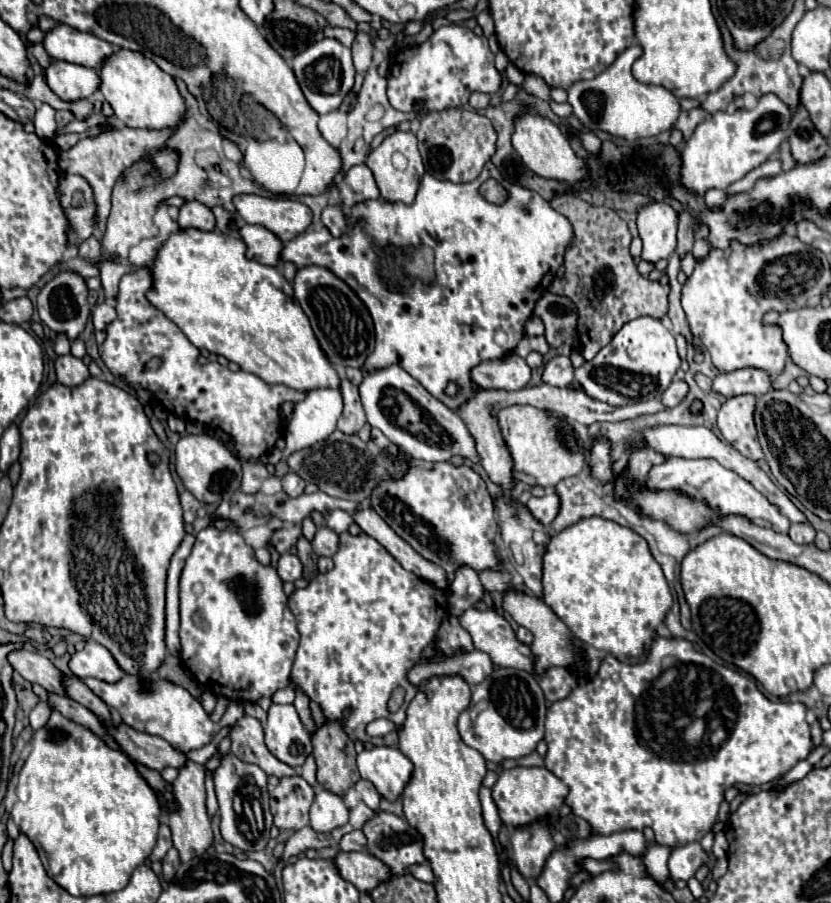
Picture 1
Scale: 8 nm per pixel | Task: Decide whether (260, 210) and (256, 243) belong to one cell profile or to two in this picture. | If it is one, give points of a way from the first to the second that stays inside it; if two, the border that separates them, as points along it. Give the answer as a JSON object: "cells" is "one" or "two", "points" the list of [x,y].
{"cells":"two","points":[[241,222],[264,226],[284,243]]}

